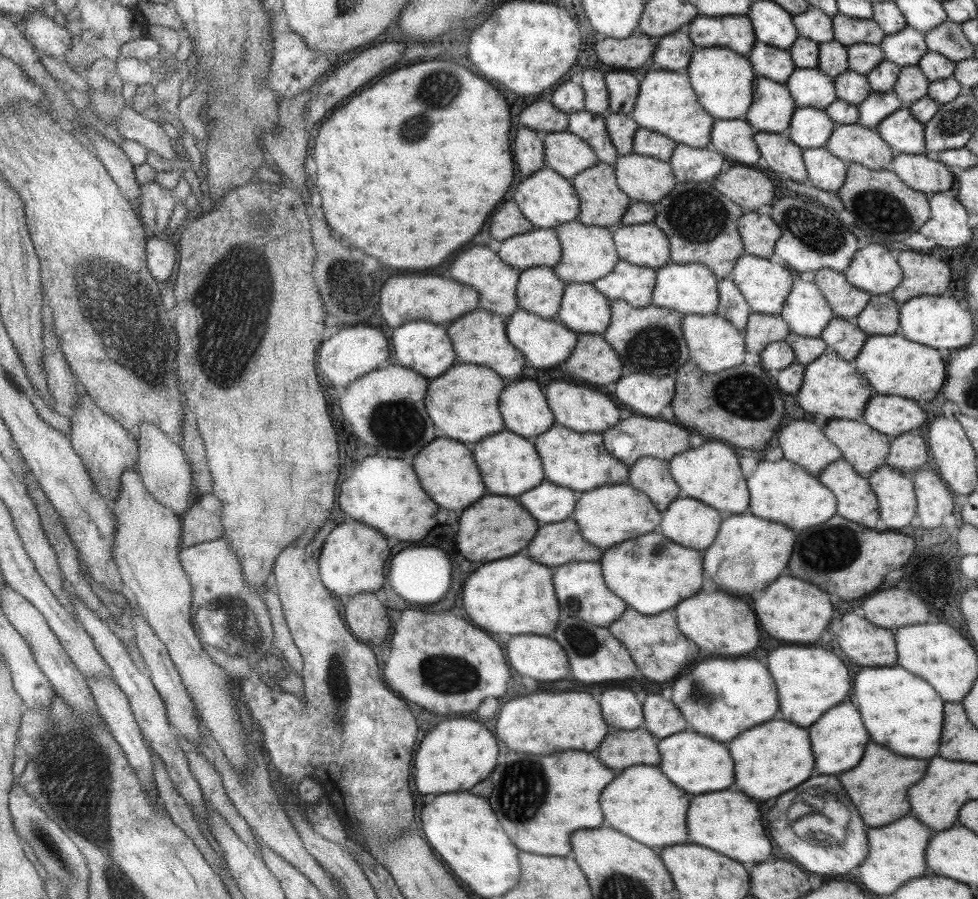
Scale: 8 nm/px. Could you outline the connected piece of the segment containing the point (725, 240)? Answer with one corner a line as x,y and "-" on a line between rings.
707,182
675,183
657,204
655,226
669,239
669,256
677,264
690,262
705,265
717,280
729,277
739,256
744,253
737,220
743,209
717,192

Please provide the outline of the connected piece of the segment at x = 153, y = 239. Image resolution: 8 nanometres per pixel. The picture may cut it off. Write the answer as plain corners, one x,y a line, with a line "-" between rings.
150,235
145,246
145,264
151,276
160,284
172,282
177,264
176,243
167,244
162,235

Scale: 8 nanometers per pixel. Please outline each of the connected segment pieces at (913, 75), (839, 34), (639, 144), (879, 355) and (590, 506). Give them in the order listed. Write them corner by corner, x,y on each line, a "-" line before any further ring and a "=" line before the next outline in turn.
918,65
900,67
892,91
897,94
903,106
909,107
911,103
927,95
928,84
929,81
=
838,12
832,16
832,27
834,40
846,47
859,43
879,45
884,37
884,32
872,18
861,20
=
639,128
633,135
632,152
669,163
676,142
661,134
=
899,333
891,336
868,335
853,361
875,394
897,395
923,404
923,400
931,400
945,384
946,366
939,352
911,342
=
628,482
603,485
593,490
580,492
576,502
573,520
577,522
583,539
603,550
627,538
657,530
662,516
649,497
640,490
635,490

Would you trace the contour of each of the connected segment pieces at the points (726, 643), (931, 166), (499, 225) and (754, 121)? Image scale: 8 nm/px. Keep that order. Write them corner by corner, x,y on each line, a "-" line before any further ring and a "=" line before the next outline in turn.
697,592
685,600
680,600
673,609
679,632
687,640
695,642
701,650
707,650
711,654
739,656
739,654
747,654
751,650
755,650
755,646
759,642
759,626
757,626
757,618
755,618
753,610
745,602
741,602
729,594
=
895,154
892,172
912,190
926,196
949,193
955,175
942,162
931,160
925,154
=
513,200
505,202
491,218
489,218
489,234
495,240
504,241
517,234
523,234
533,228
532,224
521,214
=
756,76
753,81
752,102
745,114
753,129
765,133
783,133
796,110
793,98
784,83

